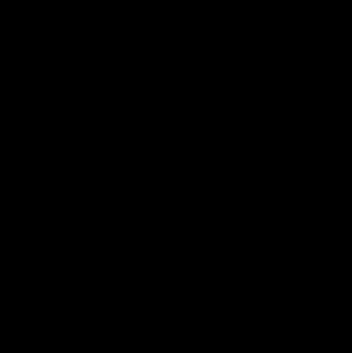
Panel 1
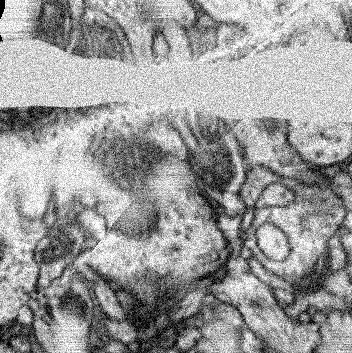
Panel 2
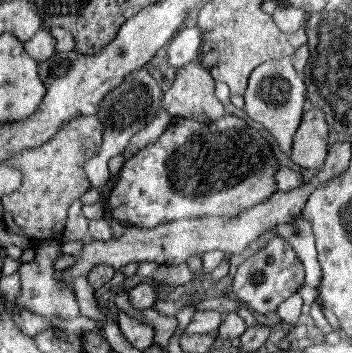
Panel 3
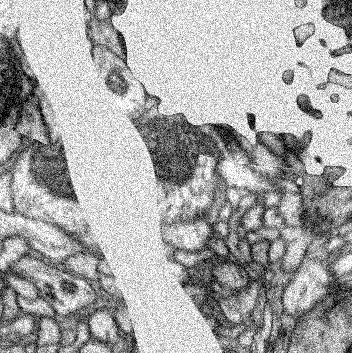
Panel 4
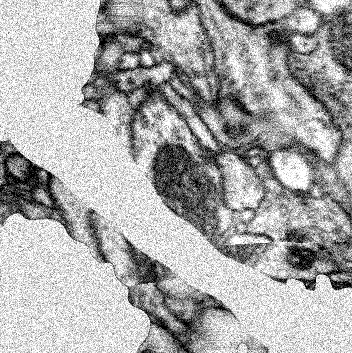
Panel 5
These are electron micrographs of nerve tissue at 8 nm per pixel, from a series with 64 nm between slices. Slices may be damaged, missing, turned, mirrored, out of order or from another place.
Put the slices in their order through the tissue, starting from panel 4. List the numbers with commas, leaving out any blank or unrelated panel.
4, 5, 3, 2

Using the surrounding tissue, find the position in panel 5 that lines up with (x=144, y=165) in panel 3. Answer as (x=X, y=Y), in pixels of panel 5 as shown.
(x=180, y=127)

